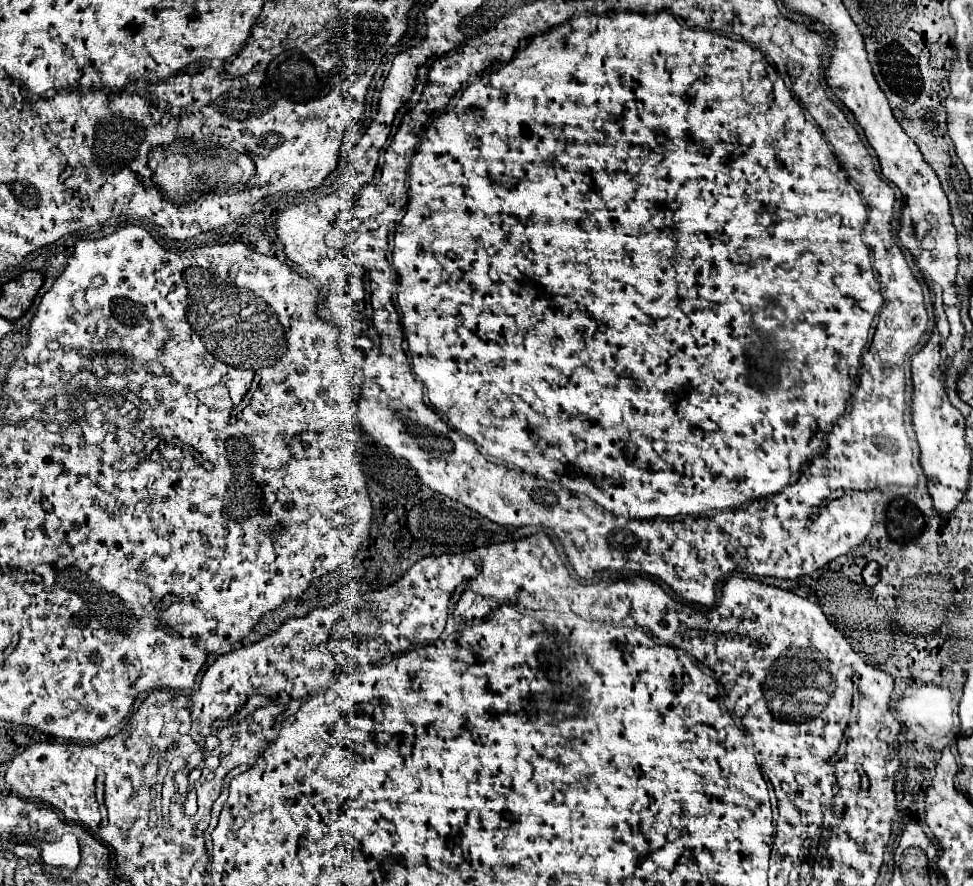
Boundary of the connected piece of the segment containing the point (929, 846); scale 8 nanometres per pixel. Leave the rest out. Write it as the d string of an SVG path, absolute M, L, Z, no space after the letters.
M908 823L908 827L904 829L902 839L900 839L900 845L898 845L896 851L906 851L908 847L920 847L928 855L930 861L936 857L934 843L926 837L926 833L922 831L922 827L918 823Z

